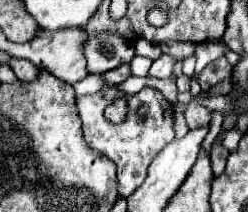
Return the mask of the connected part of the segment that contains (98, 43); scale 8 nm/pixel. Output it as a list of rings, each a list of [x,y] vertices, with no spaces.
[[[114,31],[92,33],[84,41],[84,57],[88,61],[88,73],[106,73],[132,61],[134,43],[128,43],[128,39]]]

